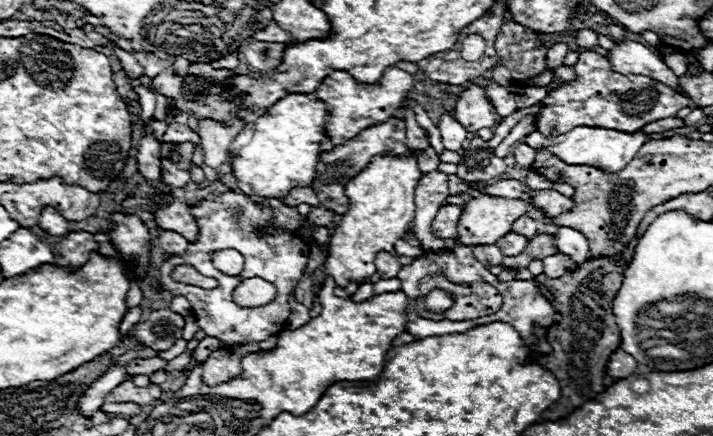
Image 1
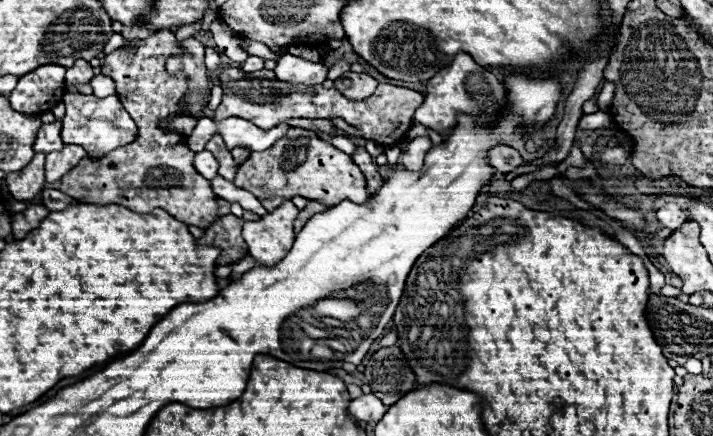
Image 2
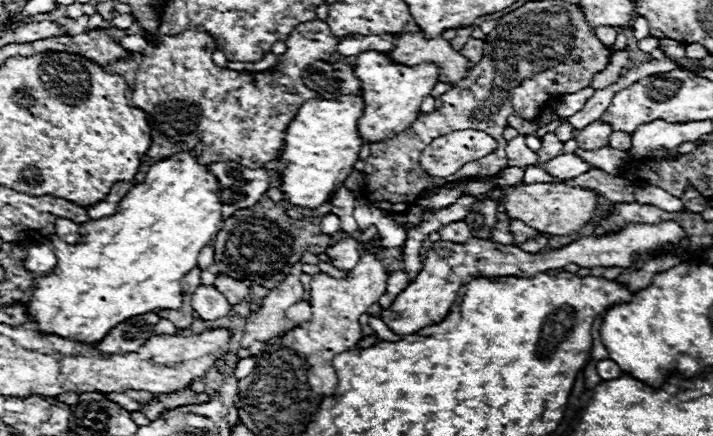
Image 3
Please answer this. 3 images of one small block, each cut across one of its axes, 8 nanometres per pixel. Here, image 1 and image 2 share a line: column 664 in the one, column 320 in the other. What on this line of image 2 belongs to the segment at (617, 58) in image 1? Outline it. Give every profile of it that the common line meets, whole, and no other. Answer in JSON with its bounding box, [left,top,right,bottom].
[276,54,328,86]

